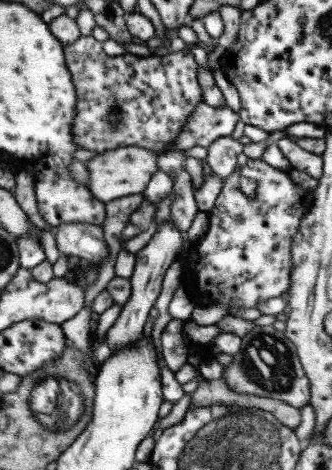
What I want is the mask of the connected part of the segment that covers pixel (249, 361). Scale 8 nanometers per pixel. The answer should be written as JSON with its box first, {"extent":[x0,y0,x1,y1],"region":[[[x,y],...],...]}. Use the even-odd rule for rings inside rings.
{"extent":[221,325,310,409],"region":[[[273,325],[253,327],[251,332],[241,338],[241,348],[234,355],[234,360],[236,367],[233,362],[229,367],[225,366],[221,377],[225,379],[229,389],[237,393],[251,393],[283,400],[299,409],[310,403],[309,377],[305,375],[299,361],[295,343],[285,335],[285,331],[279,331]]]}

